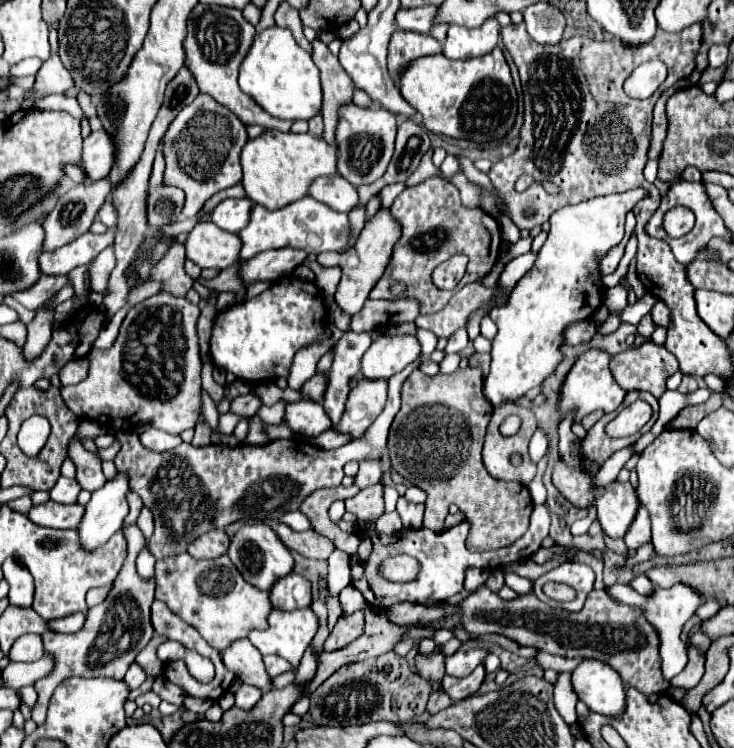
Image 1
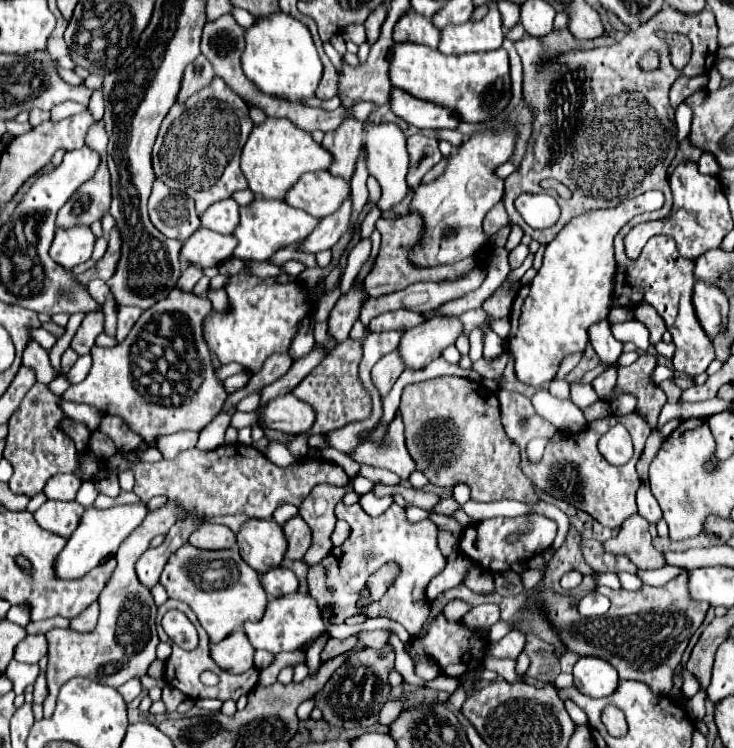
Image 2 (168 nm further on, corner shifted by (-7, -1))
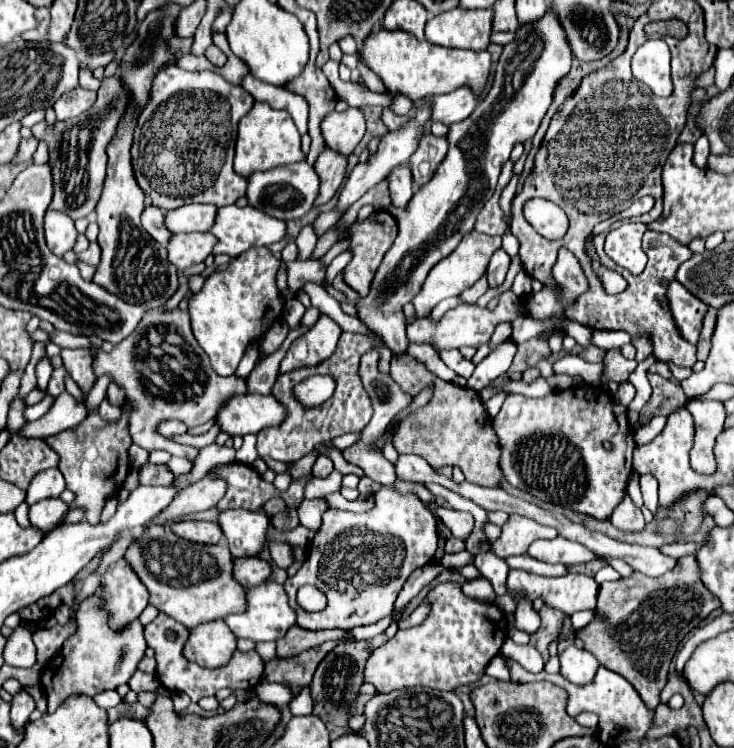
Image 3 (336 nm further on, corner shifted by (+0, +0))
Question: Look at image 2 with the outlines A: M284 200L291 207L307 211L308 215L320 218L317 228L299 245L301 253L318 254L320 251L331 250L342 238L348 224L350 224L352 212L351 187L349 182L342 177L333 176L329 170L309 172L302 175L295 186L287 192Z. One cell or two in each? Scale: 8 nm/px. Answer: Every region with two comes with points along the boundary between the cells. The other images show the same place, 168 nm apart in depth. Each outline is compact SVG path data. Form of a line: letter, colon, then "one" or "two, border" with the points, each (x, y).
A: two, border (350, 198), (347, 198), (334, 212), (320, 218)

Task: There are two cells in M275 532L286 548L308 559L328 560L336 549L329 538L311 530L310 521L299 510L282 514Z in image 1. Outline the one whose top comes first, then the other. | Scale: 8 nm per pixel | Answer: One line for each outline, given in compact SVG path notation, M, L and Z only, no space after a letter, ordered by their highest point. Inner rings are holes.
M299 510L282 514L281 518L279 518L278 523L292 527L292 530L295 531L306 531L311 529L310 521L307 520L305 514L301 514Z
M278 523L275 526L276 535L284 546L294 550L308 559L328 560L336 549L329 538L321 536L313 530L295 531L292 527Z

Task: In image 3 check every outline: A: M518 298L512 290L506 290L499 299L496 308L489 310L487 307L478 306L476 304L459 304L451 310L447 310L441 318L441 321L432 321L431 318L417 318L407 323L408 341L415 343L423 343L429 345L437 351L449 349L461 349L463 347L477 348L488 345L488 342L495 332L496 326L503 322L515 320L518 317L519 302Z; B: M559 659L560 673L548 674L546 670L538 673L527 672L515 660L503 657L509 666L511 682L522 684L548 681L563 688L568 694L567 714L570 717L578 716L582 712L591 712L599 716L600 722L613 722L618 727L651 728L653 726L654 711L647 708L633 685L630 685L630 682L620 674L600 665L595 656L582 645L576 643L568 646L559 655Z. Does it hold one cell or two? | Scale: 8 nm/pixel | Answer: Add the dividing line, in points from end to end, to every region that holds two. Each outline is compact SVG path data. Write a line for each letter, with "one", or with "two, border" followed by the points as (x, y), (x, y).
A: one
B: two, border (600, 665), (595, 671), (594, 677), (586, 684), (572, 683), (559, 674)

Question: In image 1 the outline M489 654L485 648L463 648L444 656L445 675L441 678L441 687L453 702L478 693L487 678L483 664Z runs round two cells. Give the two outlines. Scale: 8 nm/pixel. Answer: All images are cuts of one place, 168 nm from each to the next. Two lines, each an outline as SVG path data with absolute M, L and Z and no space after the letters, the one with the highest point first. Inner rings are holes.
M485 648L460 649L459 652L444 656L445 673L464 677L471 674L479 664L484 664L491 652Z
M479 664L471 674L464 675L464 677L451 676L445 673L444 677L441 678L441 687L451 700L456 702L477 694L480 685L485 682L486 678L486 669L482 664Z

